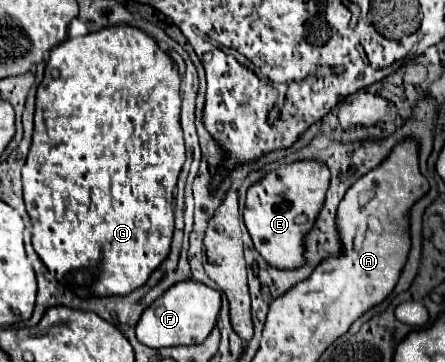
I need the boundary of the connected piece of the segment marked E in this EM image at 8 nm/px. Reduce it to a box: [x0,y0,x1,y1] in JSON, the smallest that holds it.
[243,159,329,269]

